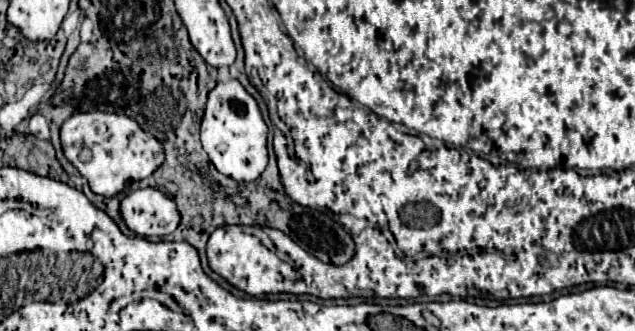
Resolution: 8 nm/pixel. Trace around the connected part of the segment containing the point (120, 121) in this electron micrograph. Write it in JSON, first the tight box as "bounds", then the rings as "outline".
{"bounds":[60,112,164,198],"outline":[[[80,112],[70,116],[62,130],[60,140],[66,158],[78,168],[78,172],[88,180],[94,194],[112,198],[120,194],[128,182],[148,178],[164,162],[164,150],[160,154],[160,142],[144,132],[136,120],[126,114],[106,114],[106,112]]]}

